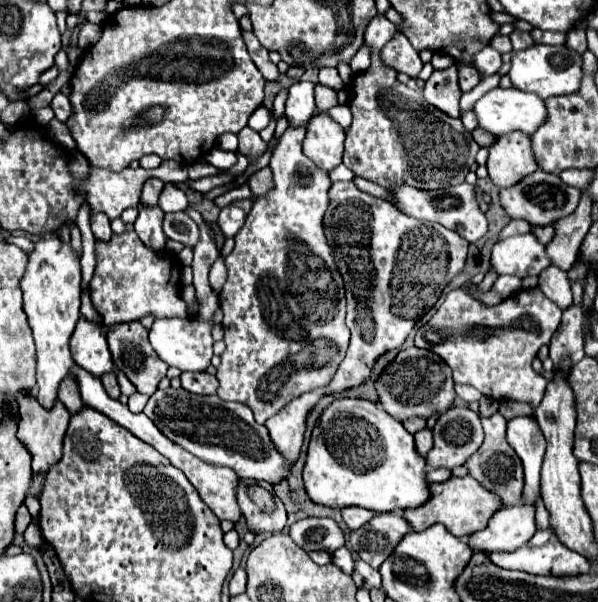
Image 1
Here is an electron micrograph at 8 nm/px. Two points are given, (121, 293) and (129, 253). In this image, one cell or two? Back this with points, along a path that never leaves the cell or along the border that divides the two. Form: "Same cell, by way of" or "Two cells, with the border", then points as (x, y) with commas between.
Same cell, by way of (126, 273)

